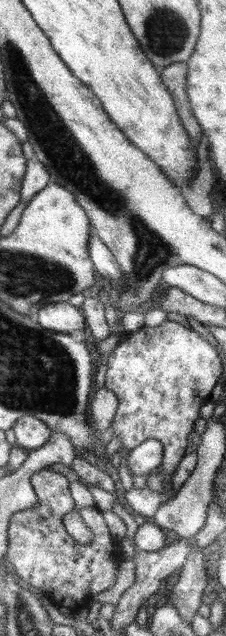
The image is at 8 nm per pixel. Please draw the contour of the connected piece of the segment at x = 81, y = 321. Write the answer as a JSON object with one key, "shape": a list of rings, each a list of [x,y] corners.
{"shape":[[[69,301],[56,302],[38,310],[36,320],[40,326],[57,333],[84,330],[86,321],[81,309],[72,306]]]}

